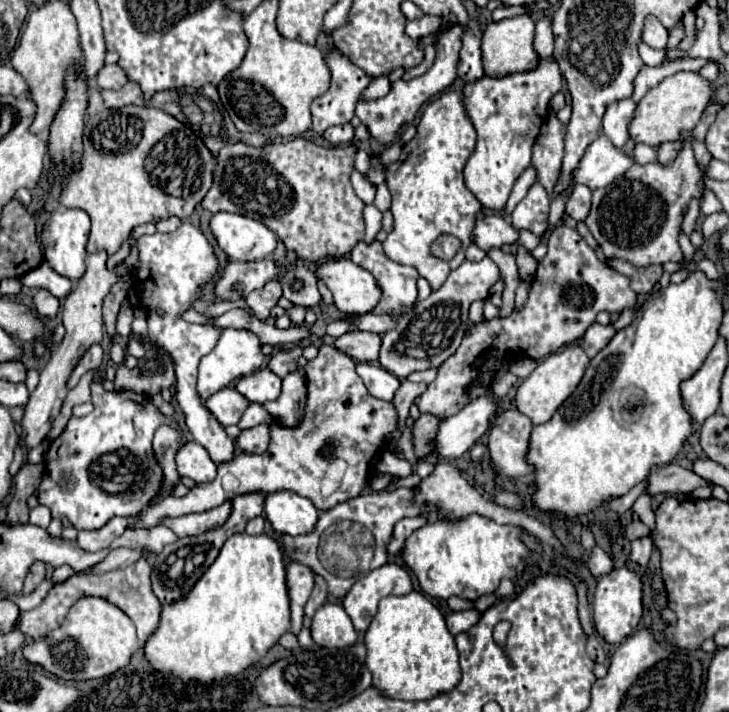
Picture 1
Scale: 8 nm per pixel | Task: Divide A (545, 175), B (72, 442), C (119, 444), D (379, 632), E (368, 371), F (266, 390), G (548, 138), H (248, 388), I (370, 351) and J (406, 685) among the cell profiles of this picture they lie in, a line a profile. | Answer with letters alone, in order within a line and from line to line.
A G
B C
D J
E
F H
I

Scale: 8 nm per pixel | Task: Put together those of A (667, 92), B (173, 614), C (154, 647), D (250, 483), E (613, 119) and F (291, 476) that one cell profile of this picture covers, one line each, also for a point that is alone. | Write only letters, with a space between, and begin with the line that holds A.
A
B C
D F
E

